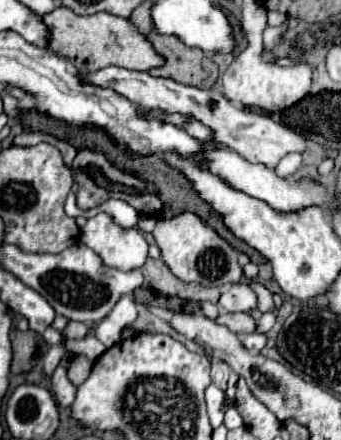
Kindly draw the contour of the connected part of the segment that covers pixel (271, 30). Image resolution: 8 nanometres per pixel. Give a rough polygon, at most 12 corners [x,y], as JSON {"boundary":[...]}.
{"boundary":[[287,23],[281,27],[265,27],[265,49],[277,47]]}

